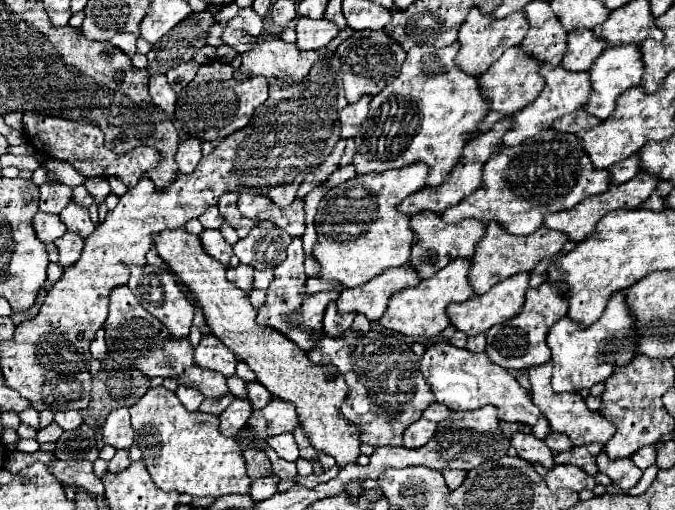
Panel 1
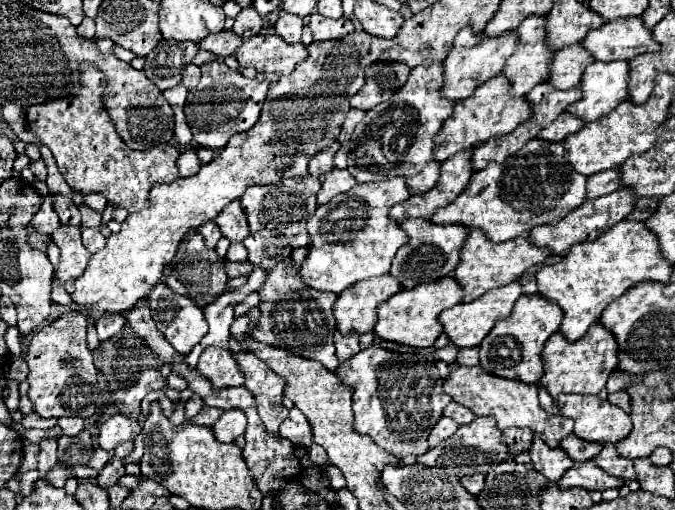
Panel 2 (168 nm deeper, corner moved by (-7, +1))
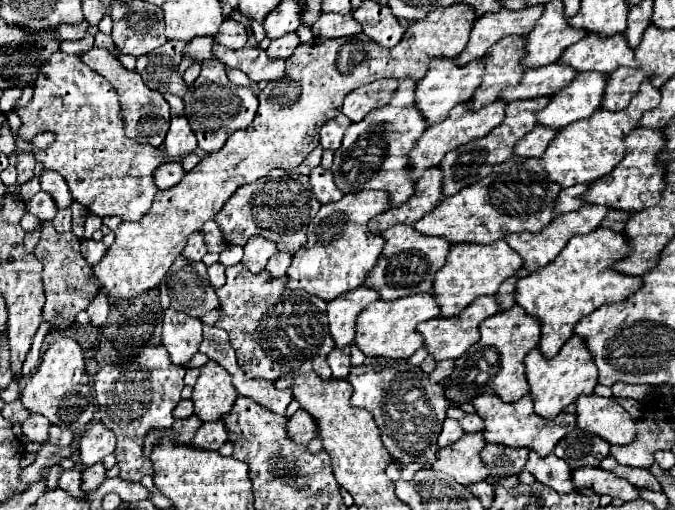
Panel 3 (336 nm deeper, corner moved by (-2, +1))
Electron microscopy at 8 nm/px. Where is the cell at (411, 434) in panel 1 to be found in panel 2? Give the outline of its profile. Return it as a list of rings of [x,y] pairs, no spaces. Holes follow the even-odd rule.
[[[442,418],[442,420],[438,420],[436,426],[434,426],[432,432],[430,432],[430,438],[428,438],[430,446],[432,446],[432,448],[438,446],[442,440],[450,438],[456,430],[458,430],[458,424],[456,424],[454,420],[450,420],[450,418]]]

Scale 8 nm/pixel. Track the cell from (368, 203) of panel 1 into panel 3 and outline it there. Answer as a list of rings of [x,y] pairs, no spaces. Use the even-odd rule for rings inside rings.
[[[361,190],[345,194],[339,202],[323,204],[307,228],[307,244],[293,254],[293,262],[287,270],[287,288],[301,288],[329,302],[339,294],[361,286],[367,274],[377,266],[385,246],[385,238],[371,234],[367,222],[389,206],[389,194],[383,190]]]

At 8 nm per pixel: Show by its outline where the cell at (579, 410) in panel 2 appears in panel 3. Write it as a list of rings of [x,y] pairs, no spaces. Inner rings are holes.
[[[583,394],[575,400],[577,428],[593,432],[609,444],[629,444],[635,438],[635,420],[613,400]]]

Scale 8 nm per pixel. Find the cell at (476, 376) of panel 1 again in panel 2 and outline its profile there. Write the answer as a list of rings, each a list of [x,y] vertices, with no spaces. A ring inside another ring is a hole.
[[[458,366],[450,370],[448,380],[444,382],[444,392],[458,404],[468,406],[476,416],[492,416],[500,430],[506,428],[530,428],[536,436],[542,436],[550,448],[558,448],[564,436],[572,434],[574,420],[564,416],[550,416],[538,404],[538,386],[522,384],[520,380],[498,378],[480,370],[480,366]]]

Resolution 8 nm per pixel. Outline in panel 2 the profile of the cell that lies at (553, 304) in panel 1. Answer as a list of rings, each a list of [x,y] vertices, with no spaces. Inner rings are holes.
[[[540,294],[532,296],[520,296],[514,304],[514,310],[508,318],[498,320],[490,334],[480,344],[480,368],[488,374],[500,376],[500,378],[512,378],[520,380],[524,384],[538,384],[544,368],[542,368],[542,346],[544,342],[558,332],[562,322],[562,312],[556,308],[556,304],[550,304]]]

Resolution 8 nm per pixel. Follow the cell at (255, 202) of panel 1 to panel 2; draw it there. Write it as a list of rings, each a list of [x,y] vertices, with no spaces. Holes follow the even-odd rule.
[[[314,176],[306,178],[284,178],[276,184],[262,184],[262,186],[252,186],[246,190],[246,194],[240,198],[242,210],[246,214],[250,232],[258,232],[262,228],[266,230],[278,230],[290,240],[292,248],[308,246],[308,232],[306,232],[306,222],[312,218],[316,210],[316,194],[320,190],[320,182]]]

